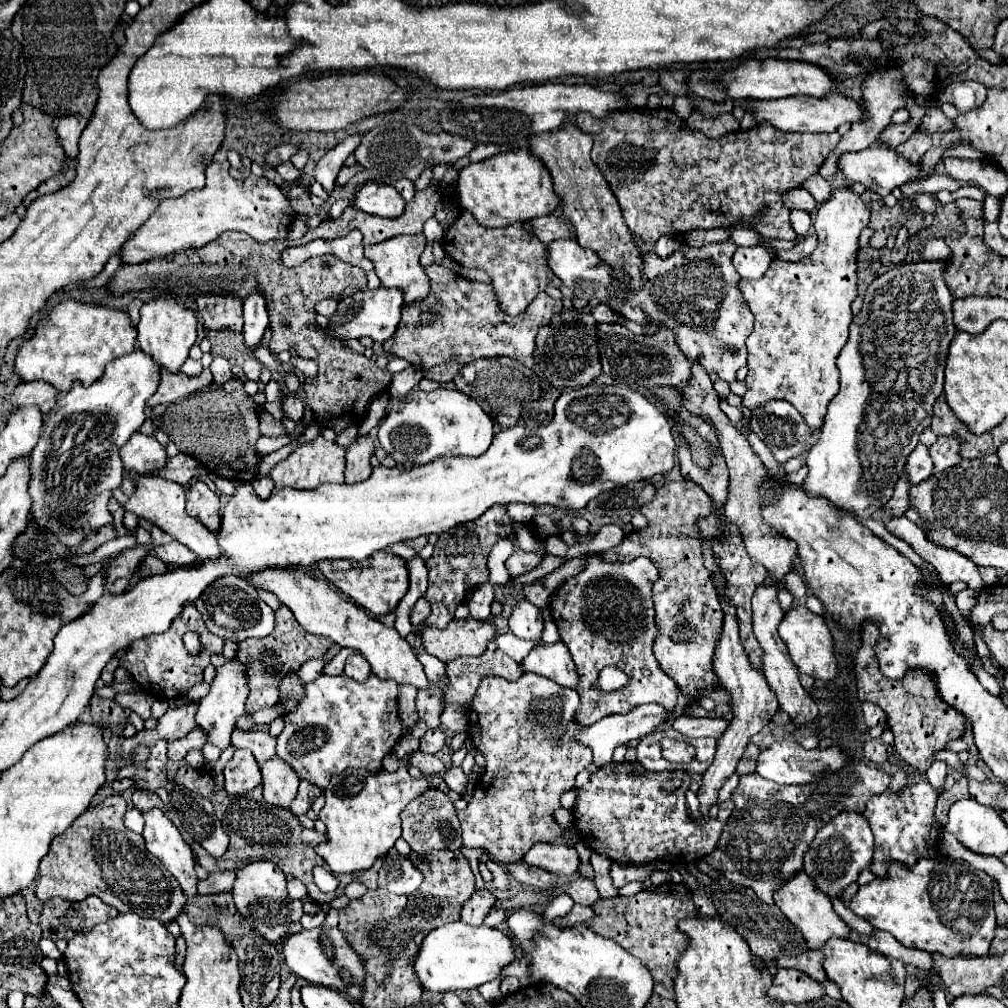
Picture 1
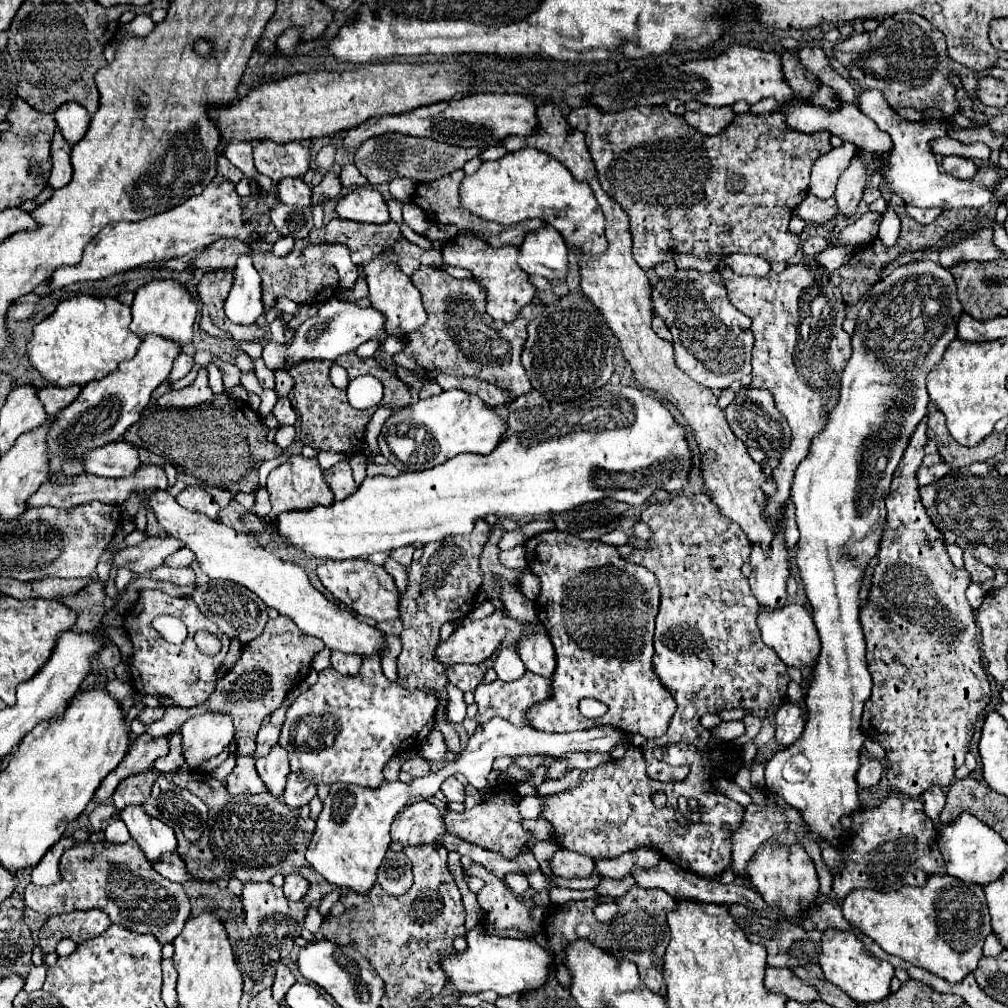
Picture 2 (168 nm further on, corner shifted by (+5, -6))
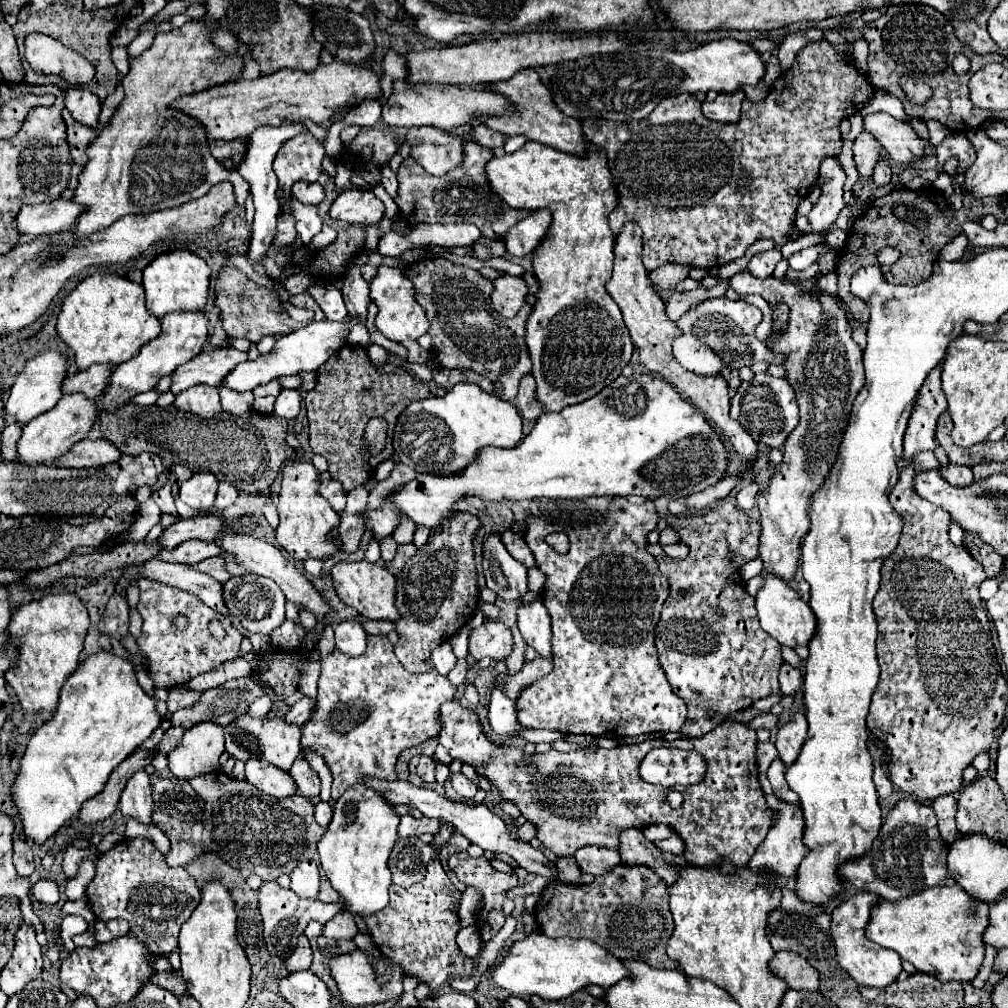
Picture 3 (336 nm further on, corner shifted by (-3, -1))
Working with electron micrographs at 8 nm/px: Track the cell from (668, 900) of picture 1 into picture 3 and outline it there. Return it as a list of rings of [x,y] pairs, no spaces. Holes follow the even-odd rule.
[[[620,864],[608,874],[598,876],[592,884],[580,884],[580,886],[550,882],[542,892],[534,914],[540,930],[550,938],[560,938],[560,936],[588,938],[600,944],[602,948],[606,948],[610,954],[614,954],[620,960],[642,960],[656,970],[678,968],[678,962],[670,960],[666,954],[668,940],[674,932],[674,918],[668,908],[668,884],[646,866]]]

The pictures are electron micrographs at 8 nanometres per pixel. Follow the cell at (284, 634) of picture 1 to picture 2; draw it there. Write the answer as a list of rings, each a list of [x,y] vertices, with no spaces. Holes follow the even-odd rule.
[[[278,617],[270,619],[258,639],[252,643],[244,645],[240,661],[218,681],[214,693],[210,699],[198,707],[192,709],[182,709],[182,707],[168,707],[164,717],[156,723],[146,725],[146,732],[154,737],[167,736],[178,733],[182,723],[196,713],[202,711],[216,711],[216,713],[226,713],[234,721],[234,729],[238,731],[238,753],[240,755],[254,755],[256,745],[256,733],[262,727],[262,721],[270,717],[278,707],[282,707],[282,701],[290,693],[292,687],[300,685],[312,665],[312,659],[318,651],[324,649],[324,643],[318,641],[312,635],[302,633],[292,619]]]

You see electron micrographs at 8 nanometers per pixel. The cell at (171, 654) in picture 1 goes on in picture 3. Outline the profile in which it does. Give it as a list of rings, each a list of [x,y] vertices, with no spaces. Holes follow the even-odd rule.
[[[148,578],[138,580],[140,586],[140,602],[138,612],[144,618],[142,634],[138,638],[138,648],[148,660],[148,672],[154,680],[154,688],[172,688],[174,684],[186,684],[194,676],[214,670],[216,666],[238,658],[242,632],[236,630],[230,622],[230,618],[218,614],[206,606],[198,597],[176,590],[172,586],[164,586],[162,582],[154,582]],[[176,614],[184,614],[190,620],[190,626],[184,632],[178,632],[172,626],[172,618]],[[218,619],[223,623],[226,636],[222,642],[216,642],[208,632],[208,622]]]

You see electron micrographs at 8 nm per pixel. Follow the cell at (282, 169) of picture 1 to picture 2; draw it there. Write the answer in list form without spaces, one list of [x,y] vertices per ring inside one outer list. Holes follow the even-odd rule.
[[[282,179],[278,183],[278,197],[288,205],[304,205],[312,203],[312,189],[302,179]]]

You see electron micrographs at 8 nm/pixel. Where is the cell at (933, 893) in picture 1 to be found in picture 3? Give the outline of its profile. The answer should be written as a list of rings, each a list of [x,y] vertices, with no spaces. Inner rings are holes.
[[[958,884],[934,886],[934,888],[926,888],[924,892],[920,892],[916,896],[900,898],[896,902],[890,902],[886,898],[878,900],[878,904],[874,904],[872,912],[870,912],[866,936],[884,948],[896,950],[904,960],[912,962],[918,972],[932,974],[938,980],[946,980],[946,982],[948,980],[966,982],[966,980],[974,980],[974,976],[978,974],[978,968],[982,966],[982,960],[984,960],[982,934],[988,926],[988,910],[990,910],[990,902],[982,902],[982,900],[966,894],[966,890],[962,890],[962,886],[958,886]]]

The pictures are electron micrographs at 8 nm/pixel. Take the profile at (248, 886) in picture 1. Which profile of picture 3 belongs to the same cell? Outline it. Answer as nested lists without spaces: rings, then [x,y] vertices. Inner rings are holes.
[[[264,882],[258,890],[258,898],[260,898],[260,908],[258,910],[262,914],[266,946],[274,956],[280,956],[280,958],[286,958],[294,952],[298,936],[304,934],[304,928],[308,926],[310,920],[318,920],[318,922],[326,924],[336,912],[340,912],[340,906],[342,906],[340,902],[324,904],[324,902],[318,902],[316,898],[314,900],[312,898],[302,900],[292,890],[282,888],[278,882]]]

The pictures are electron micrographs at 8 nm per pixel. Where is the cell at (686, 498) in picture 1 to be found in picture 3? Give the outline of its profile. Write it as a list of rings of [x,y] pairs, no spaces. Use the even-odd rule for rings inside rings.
[[[720,500],[704,514],[666,514],[664,520],[678,532],[690,552],[684,560],[658,558],[658,568],[670,582],[670,596],[656,626],[656,650],[674,694],[684,698],[688,706],[688,718],[680,728],[680,734],[686,738],[700,738],[702,734],[714,730],[726,714],[746,710],[760,698],[782,694],[778,670],[784,664],[784,658],[778,642],[774,642],[774,638],[760,628],[754,610],[754,596],[746,594],[742,584],[744,580],[740,576],[742,566],[758,556],[760,522],[752,520],[744,510],[728,500]]]

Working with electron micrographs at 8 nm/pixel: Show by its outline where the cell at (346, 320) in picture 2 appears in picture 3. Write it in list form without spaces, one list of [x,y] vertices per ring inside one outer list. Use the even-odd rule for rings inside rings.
[[[348,314],[346,320],[342,320],[342,322],[334,322],[334,320],[310,322],[304,328],[298,328],[286,336],[280,336],[270,354],[258,356],[258,360],[254,360],[254,362],[250,362],[250,360],[242,362],[238,368],[234,368],[228,374],[228,378],[222,384],[230,386],[232,390],[238,390],[238,392],[248,392],[260,384],[268,384],[270,380],[276,380],[278,376],[298,374],[298,372],[314,372],[348,342],[348,334],[350,334],[354,322],[362,322],[362,318],[352,318]]]

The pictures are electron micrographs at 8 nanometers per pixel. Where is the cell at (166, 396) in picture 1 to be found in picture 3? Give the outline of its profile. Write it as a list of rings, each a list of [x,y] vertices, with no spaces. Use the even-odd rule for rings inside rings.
[[[198,384],[194,388],[182,390],[180,394],[176,394],[174,406],[184,410],[184,412],[194,412],[194,414],[198,414],[202,418],[212,418],[216,412],[220,412],[218,388]]]

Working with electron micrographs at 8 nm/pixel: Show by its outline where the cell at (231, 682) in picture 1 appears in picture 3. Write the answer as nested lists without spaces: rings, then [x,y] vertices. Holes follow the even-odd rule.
[[[198,722],[186,730],[182,744],[168,756],[172,774],[190,780],[204,772],[218,770],[218,758],[224,752],[224,728],[214,722]]]

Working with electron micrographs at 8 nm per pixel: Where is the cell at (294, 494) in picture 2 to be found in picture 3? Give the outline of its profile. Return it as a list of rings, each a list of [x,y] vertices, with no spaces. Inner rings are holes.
[[[286,460],[282,466],[282,486],[280,486],[280,500],[278,500],[278,514],[280,524],[276,528],[278,544],[294,558],[294,560],[308,560],[308,558],[328,558],[338,550],[336,542],[326,542],[326,534],[338,526],[340,516],[338,512],[322,498],[318,492],[320,488],[320,472],[314,468],[312,462],[306,460]]]

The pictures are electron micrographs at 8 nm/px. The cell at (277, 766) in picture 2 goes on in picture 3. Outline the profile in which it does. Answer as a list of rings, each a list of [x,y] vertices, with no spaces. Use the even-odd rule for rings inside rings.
[[[244,714],[242,718],[236,718],[234,724],[226,726],[226,752],[238,760],[246,760],[246,748],[258,750],[254,754],[258,754],[262,760],[288,772],[292,762],[300,754],[300,726],[286,724],[284,718],[266,720],[266,718],[250,718]]]

